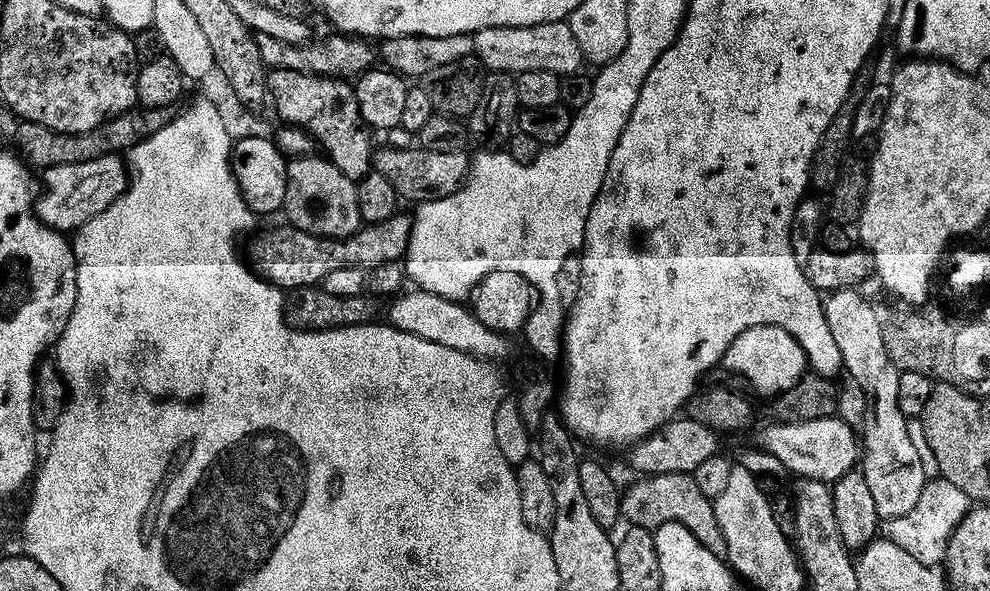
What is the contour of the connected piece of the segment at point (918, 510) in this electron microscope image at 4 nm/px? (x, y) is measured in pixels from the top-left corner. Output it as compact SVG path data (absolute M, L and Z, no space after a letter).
M943 478L929 479L922 490L922 498L918 498L918 506L914 506L910 514L887 521L886 538L894 542L894 546L902 546L902 550L906 550L906 554L911 554L917 562L922 562L922 566L939 569L947 561L948 548L952 545L960 523L973 507L972 499L962 494L954 482Z

